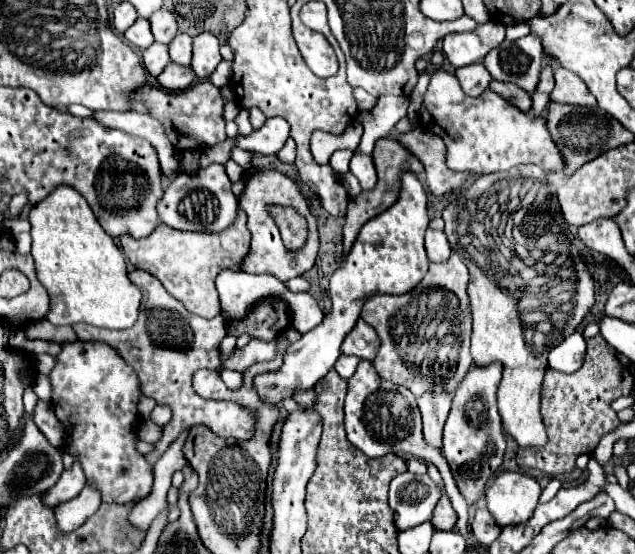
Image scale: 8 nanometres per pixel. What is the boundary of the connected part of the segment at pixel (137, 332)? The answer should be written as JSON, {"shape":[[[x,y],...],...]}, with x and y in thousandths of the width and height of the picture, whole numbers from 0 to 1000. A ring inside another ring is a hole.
{"shape":[[[211,486],[202,493],[205,507],[220,518],[224,547],[220,569],[211,590],[202,597],[170,597],[145,587],[120,583],[113,587],[117,601],[126,616],[157,616],[170,619],[217,677],[220,706],[230,717],[239,717],[249,731],[265,731],[271,738],[271,756],[255,771],[252,796],[243,800],[243,814],[227,821],[233,836],[246,836],[252,821],[280,792],[287,778],[302,767],[324,767],[346,789],[372,789],[391,792],[400,778],[400,742],[362,724],[324,722],[312,717],[302,702],[302,673],[318,662],[334,662],[346,670],[346,637],[343,623],[356,605],[353,572],[340,569],[340,576],[318,576],[302,569],[280,540],[258,525],[255,511],[230,489]]]}

